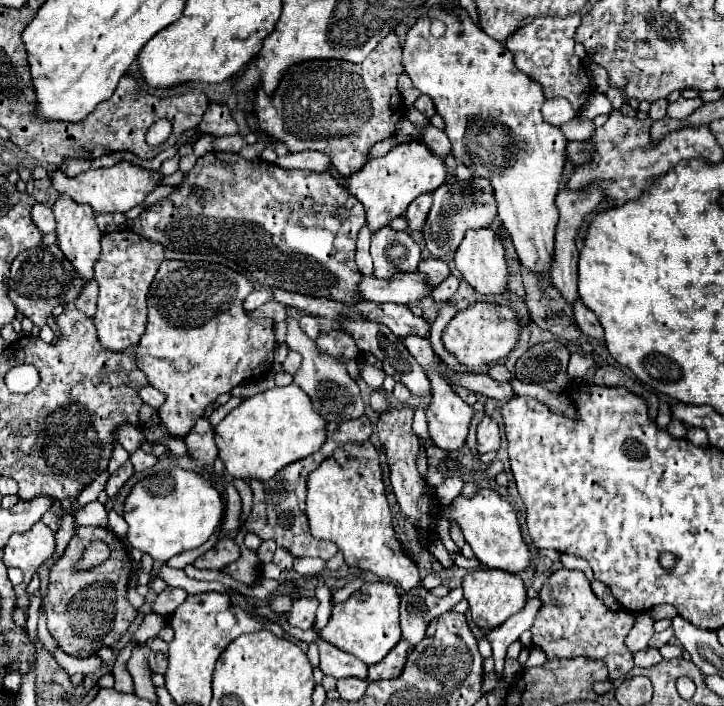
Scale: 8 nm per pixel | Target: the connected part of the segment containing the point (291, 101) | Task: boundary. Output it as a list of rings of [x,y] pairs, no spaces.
[[[388,34],[362,64],[332,60],[292,66],[284,74],[274,96],[264,94],[264,90],[256,92],[256,116],[260,122],[260,130],[270,138],[282,142],[290,152],[318,150],[326,154],[332,166],[342,176],[350,176],[366,164],[368,152],[376,142],[396,134],[396,124],[404,114],[402,96],[396,88],[396,80],[402,72],[402,46],[396,34]]]

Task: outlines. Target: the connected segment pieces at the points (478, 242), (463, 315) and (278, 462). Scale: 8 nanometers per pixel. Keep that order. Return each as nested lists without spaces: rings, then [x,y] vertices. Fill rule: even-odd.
[[[470,230],[470,234],[466,234],[466,238],[462,240],[462,246],[456,252],[456,268],[462,274],[462,278],[478,292],[484,296],[496,296],[496,294],[504,294],[508,290],[508,280],[510,280],[510,270],[506,264],[506,248],[504,248],[504,240],[492,230]]]
[[[476,302],[466,310],[460,310],[448,322],[442,332],[442,344],[462,366],[468,370],[478,370],[482,364],[492,364],[508,356],[516,346],[518,330],[518,314],[514,310],[490,302]]]
[[[296,384],[274,386],[248,400],[242,400],[214,430],[218,456],[232,478],[270,480],[284,466],[302,460],[326,440],[326,420],[312,410],[310,398]]]

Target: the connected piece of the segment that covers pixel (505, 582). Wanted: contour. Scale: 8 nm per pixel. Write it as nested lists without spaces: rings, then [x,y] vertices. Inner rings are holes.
[[[474,570],[468,572],[464,576],[464,598],[470,604],[470,612],[472,612],[472,622],[484,630],[490,632],[494,628],[498,628],[500,624],[504,624],[510,616],[518,614],[524,606],[526,606],[526,586],[520,580],[520,576],[510,574],[510,572],[502,572],[502,570]]]

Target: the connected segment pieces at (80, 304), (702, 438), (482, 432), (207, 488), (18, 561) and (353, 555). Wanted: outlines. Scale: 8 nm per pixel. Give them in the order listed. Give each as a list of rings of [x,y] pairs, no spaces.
[[[90,280],[90,282],[84,286],[84,290],[82,290],[82,294],[78,296],[78,300],[74,302],[74,306],[76,306],[84,316],[92,318],[92,316],[94,316],[94,302],[96,302],[96,296],[98,296],[96,280]]]
[[[688,428],[688,440],[694,446],[708,446],[708,436],[702,428]]]
[[[484,416],[478,424],[476,436],[478,436],[478,454],[496,452],[500,448],[500,428],[494,418]]]
[[[166,466],[138,480],[124,500],[124,520],[128,524],[128,542],[140,552],[150,554],[158,562],[168,562],[174,554],[182,554],[186,550],[202,546],[216,530],[220,516],[222,516],[222,502],[216,488],[210,482],[206,482],[200,474],[192,470],[182,470],[178,466]]]
[[[38,522],[26,534],[10,536],[10,542],[2,554],[2,562],[8,568],[20,568],[24,575],[23,582],[28,584],[36,568],[54,554],[54,548],[54,532]]]
[[[370,440],[362,444],[346,442],[340,450],[336,448],[334,454],[308,476],[306,488],[306,516],[310,520],[312,534],[320,540],[334,542],[344,554],[348,566],[370,570],[380,580],[392,580],[404,592],[422,586],[416,564],[404,556],[400,544],[396,542],[378,450]]]

